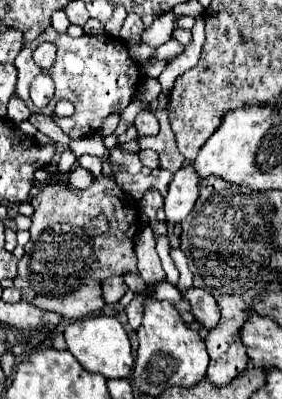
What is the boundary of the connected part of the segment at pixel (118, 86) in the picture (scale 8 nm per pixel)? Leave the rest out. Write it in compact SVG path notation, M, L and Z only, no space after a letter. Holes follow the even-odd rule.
M47 27L41 33L41 39L35 39L33 43L27 43L25 49L19 53L19 61L27 61L27 77L19 75L17 95L27 103L27 107L33 113L53 115L53 109L55 109L57 101L61 101L61 99L69 99L75 105L73 115L59 117L61 131L65 135L69 135L71 139L79 139L79 137L95 133L109 115L121 113L133 101L133 97L137 93L137 87L141 83L141 77L143 77L141 69L137 67L137 61L131 59L129 51L127 51L127 45L121 39L115 39L115 37L109 37L109 35L101 35L101 37L81 35L79 39L73 39L67 33L57 33L53 27ZM43 41L51 41L59 49L57 51L57 61L49 69L37 67L33 57L31 57L33 49ZM37 73L47 73L55 83L55 97L43 109L37 109L33 105L33 101L29 99L29 85L31 85L31 81Z

